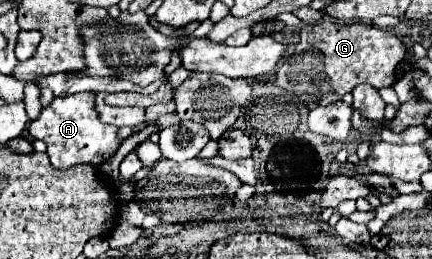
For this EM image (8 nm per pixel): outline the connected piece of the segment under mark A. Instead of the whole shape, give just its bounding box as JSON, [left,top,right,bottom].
[29,91,123,169]

